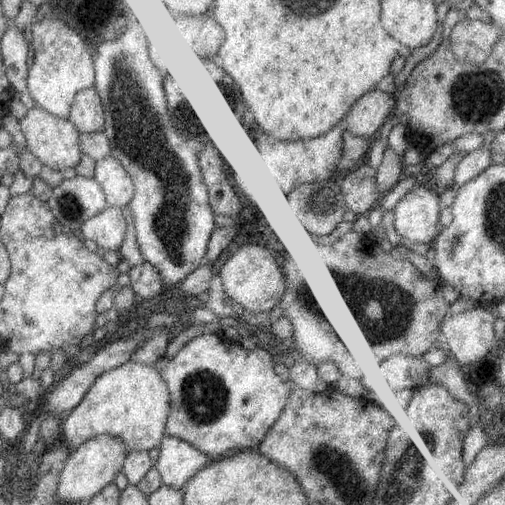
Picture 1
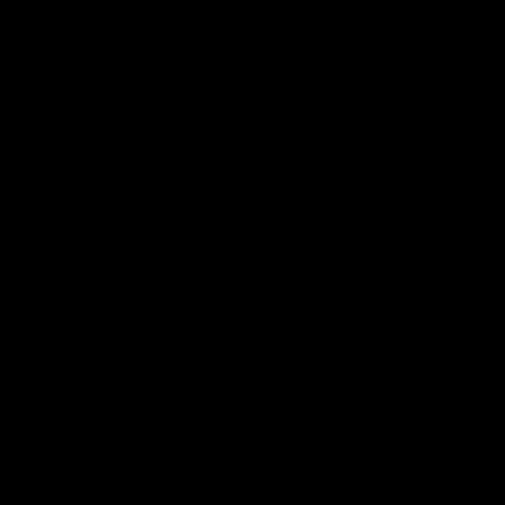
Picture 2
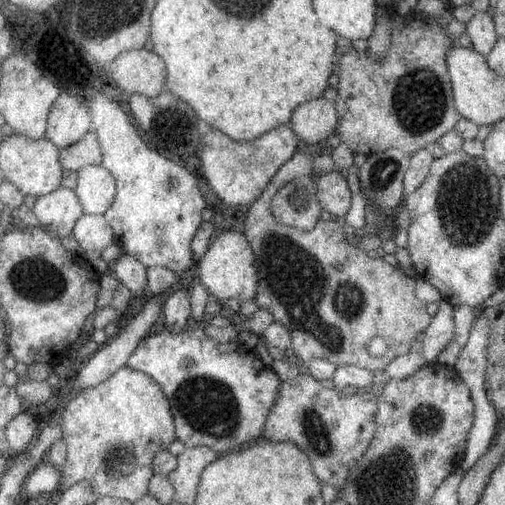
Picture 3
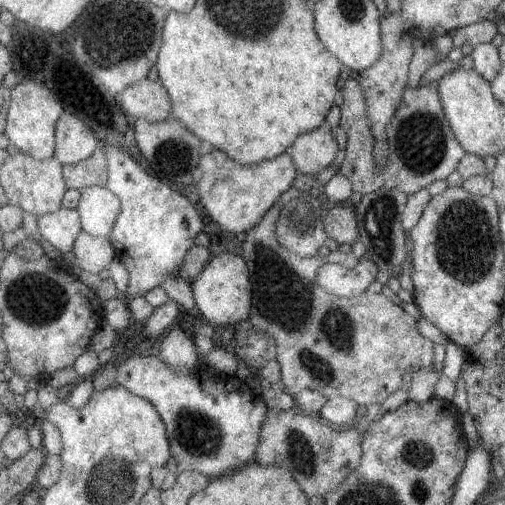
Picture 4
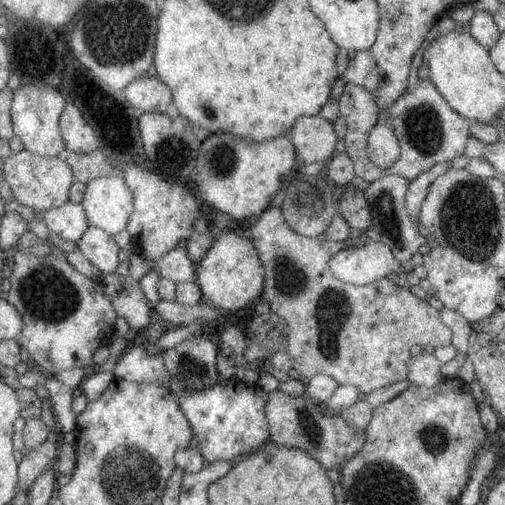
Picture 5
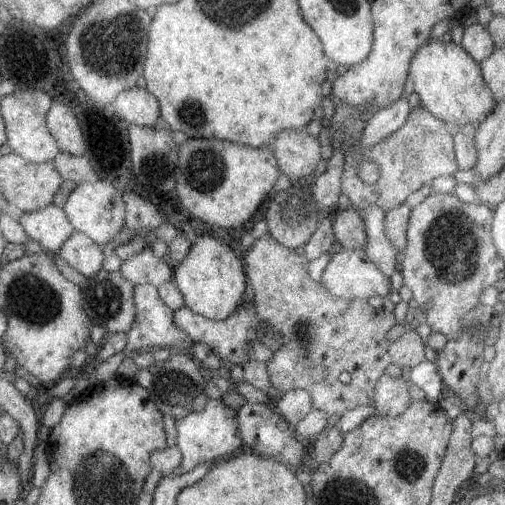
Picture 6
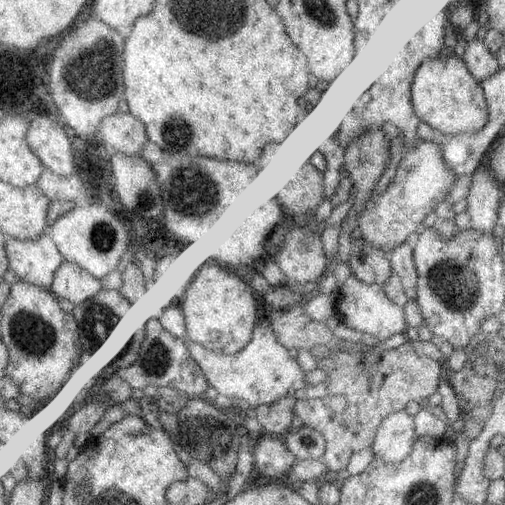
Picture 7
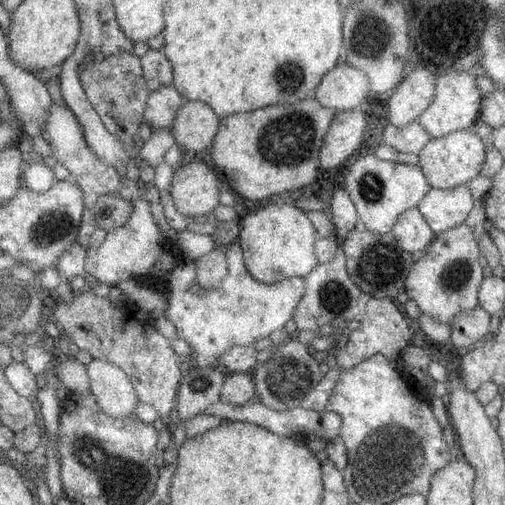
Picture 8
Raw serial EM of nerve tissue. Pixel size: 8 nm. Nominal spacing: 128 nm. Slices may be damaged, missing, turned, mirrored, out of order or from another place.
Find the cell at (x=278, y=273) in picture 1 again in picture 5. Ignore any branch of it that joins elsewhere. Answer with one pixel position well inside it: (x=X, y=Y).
(x=232, y=276)

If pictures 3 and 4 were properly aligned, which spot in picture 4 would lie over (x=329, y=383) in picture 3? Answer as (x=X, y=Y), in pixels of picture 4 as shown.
(x=326, y=414)

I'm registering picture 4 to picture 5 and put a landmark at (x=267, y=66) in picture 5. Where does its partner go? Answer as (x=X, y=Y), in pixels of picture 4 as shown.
(x=262, y=79)

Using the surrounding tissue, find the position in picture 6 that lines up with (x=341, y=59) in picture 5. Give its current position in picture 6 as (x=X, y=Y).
(x=336, y=75)

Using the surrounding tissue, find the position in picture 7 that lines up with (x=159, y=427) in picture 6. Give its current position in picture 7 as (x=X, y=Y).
(x=180, y=467)

